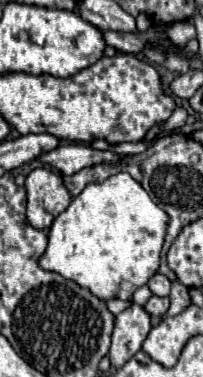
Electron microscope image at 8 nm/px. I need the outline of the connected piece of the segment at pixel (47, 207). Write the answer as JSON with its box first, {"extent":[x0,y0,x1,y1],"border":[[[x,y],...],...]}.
{"extent":[26,168,72,230],"border":[[[36,168],[30,172],[30,176],[26,178],[26,194],[26,218],[34,228],[40,230],[50,228],[52,220],[72,202],[62,174],[48,168]]]}

